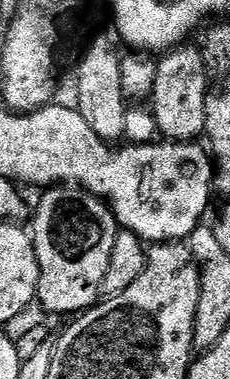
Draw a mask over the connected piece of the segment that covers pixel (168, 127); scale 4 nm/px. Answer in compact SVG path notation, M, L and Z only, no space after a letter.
M187 47L172 48L158 61L157 82L153 82L149 97L149 111L155 118L154 131L167 142L195 142L203 136L209 73L198 47Z

